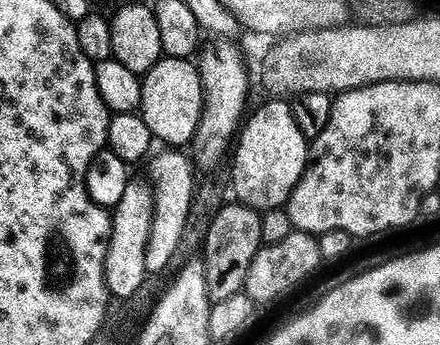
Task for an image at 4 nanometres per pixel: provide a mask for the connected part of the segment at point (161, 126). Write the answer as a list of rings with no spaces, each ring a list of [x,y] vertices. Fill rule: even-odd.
[[[162,56],[158,64],[144,75],[141,89],[139,112],[147,127],[151,127],[154,138],[160,144],[162,141],[165,147],[188,146],[197,134],[197,128],[205,110],[205,92],[200,68],[192,60],[184,61]]]

